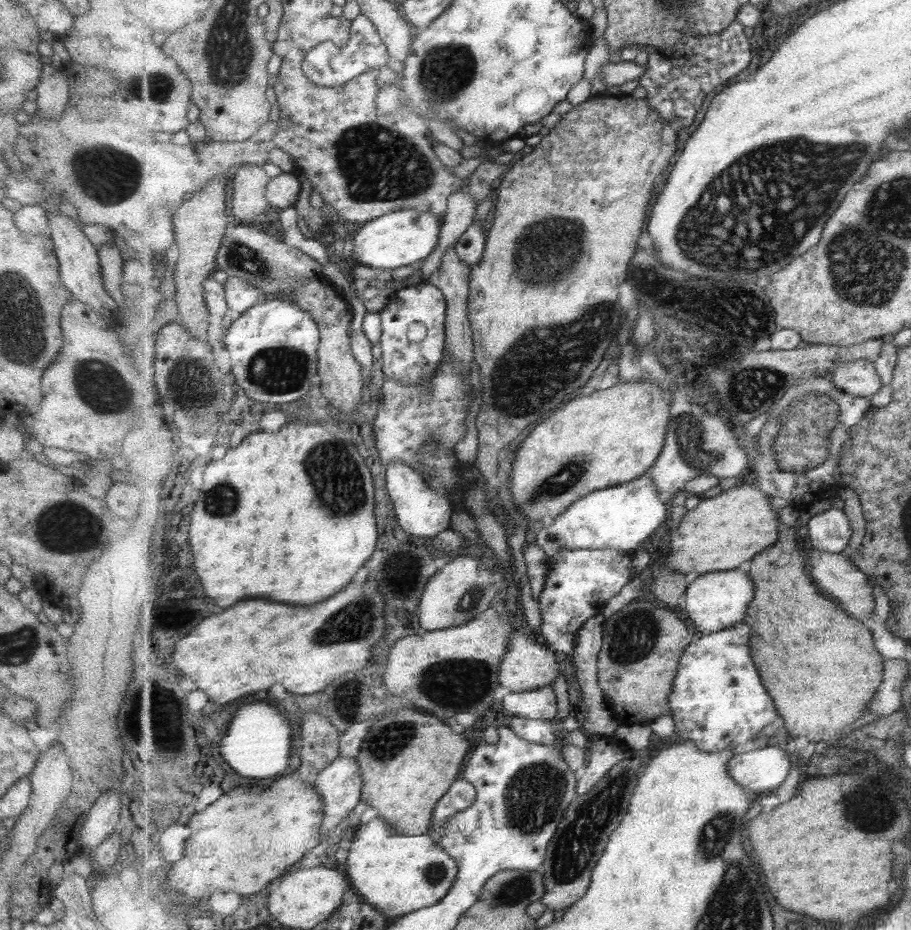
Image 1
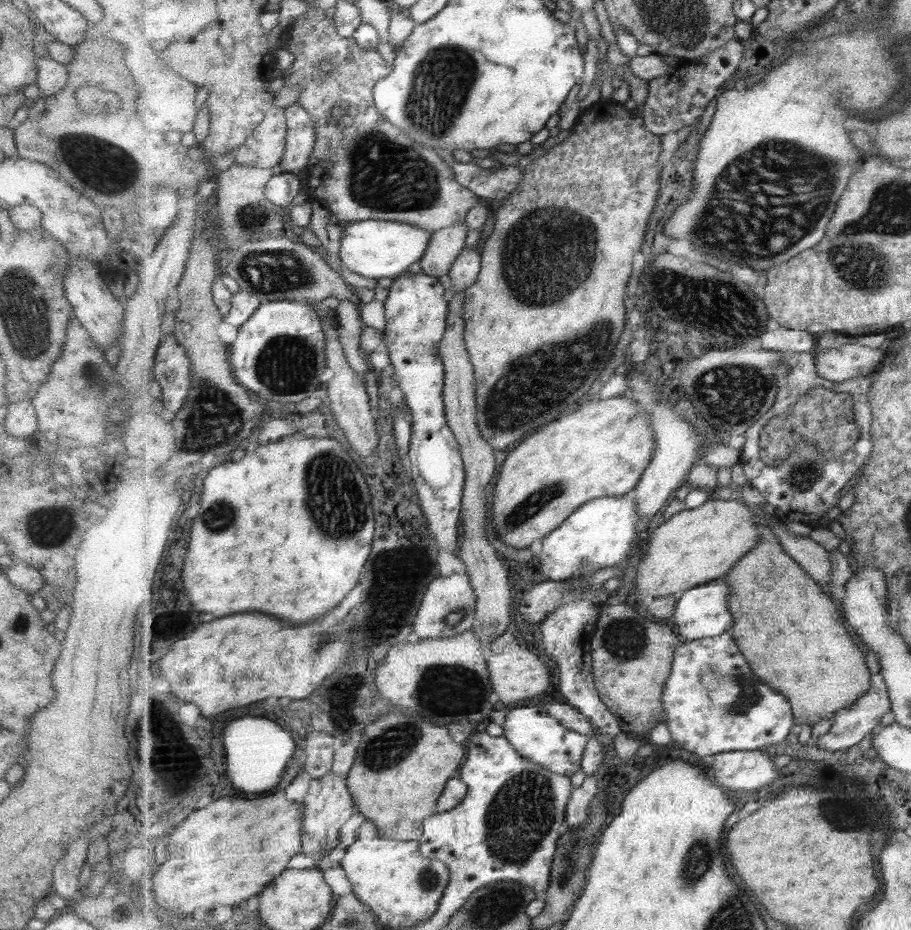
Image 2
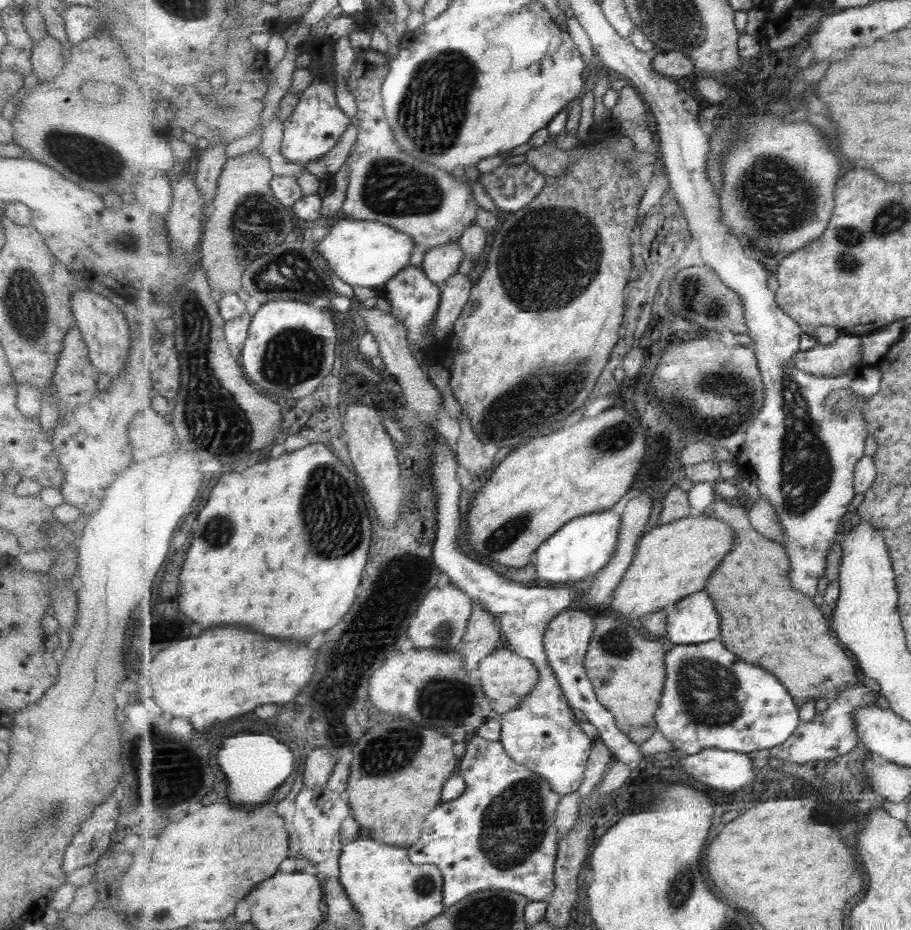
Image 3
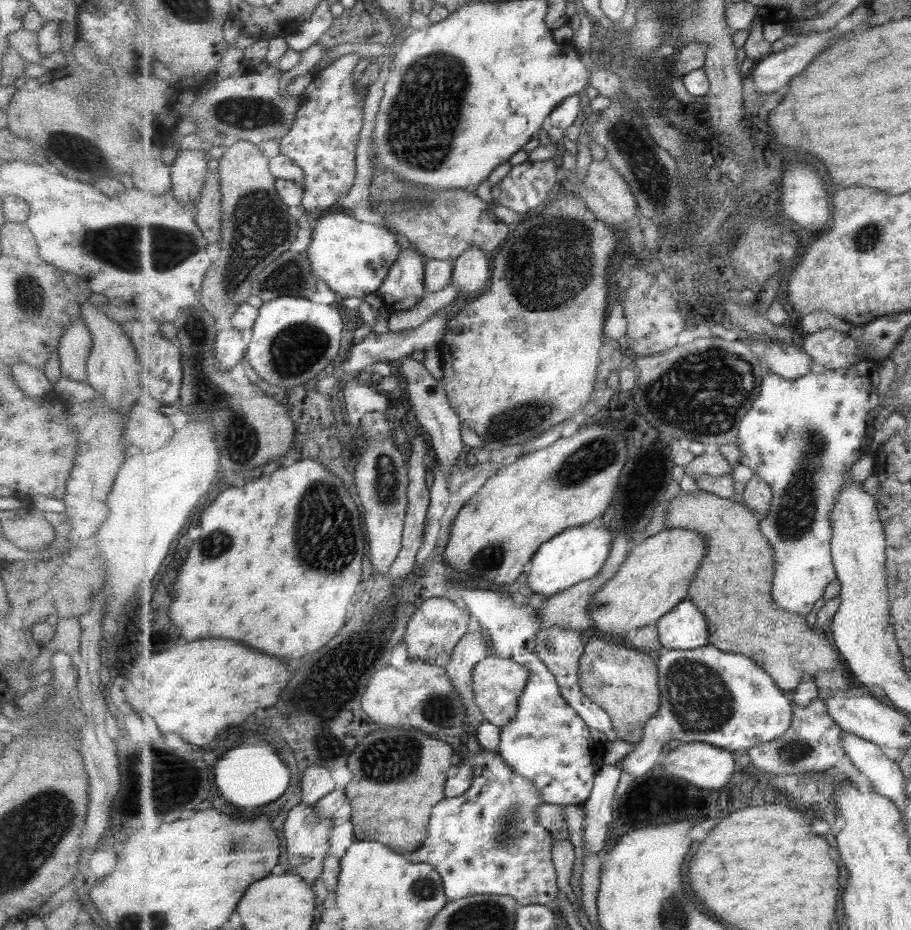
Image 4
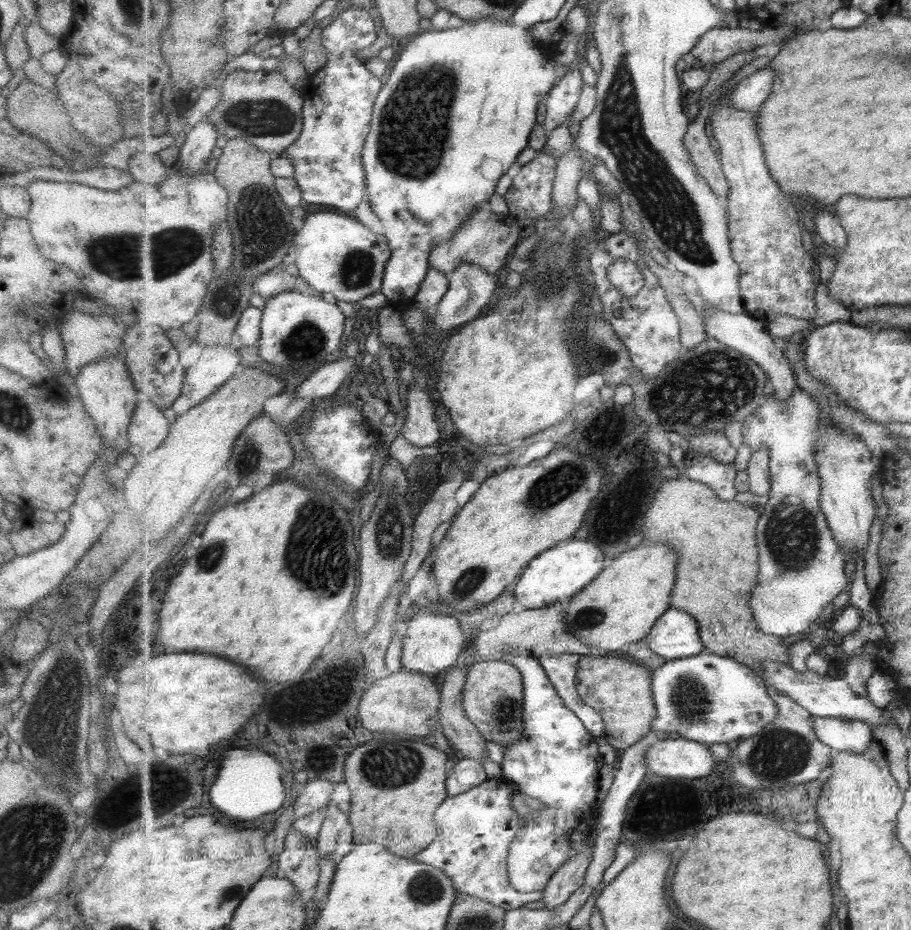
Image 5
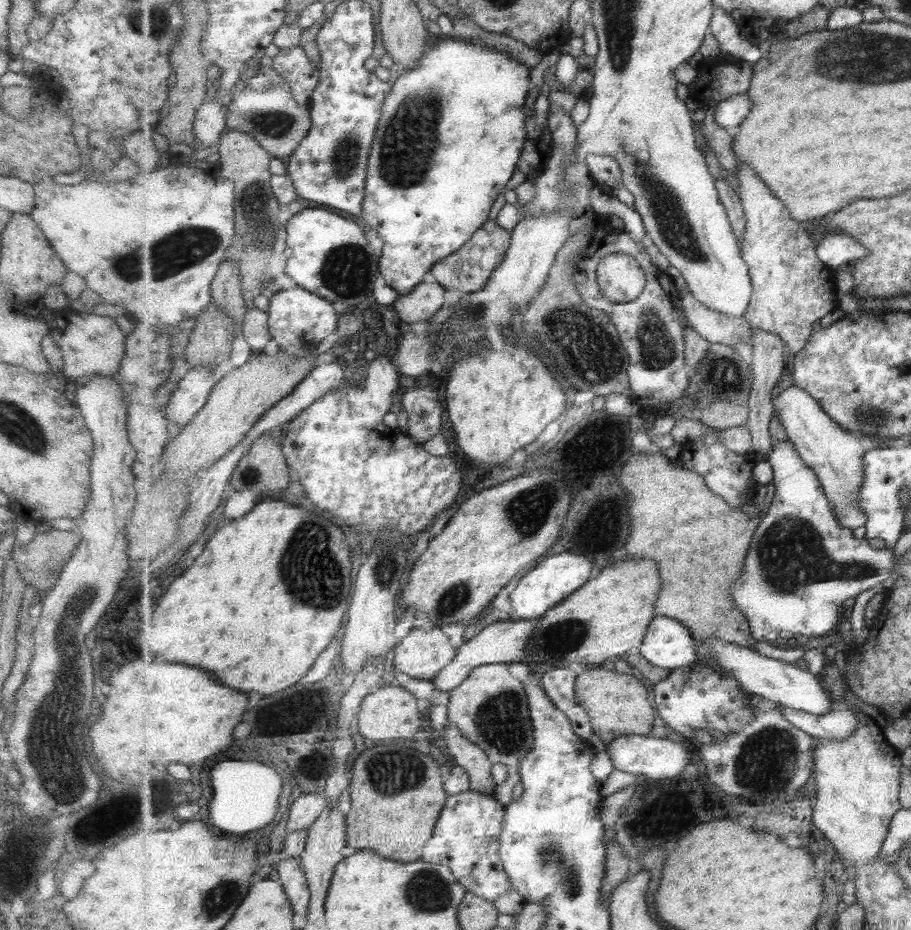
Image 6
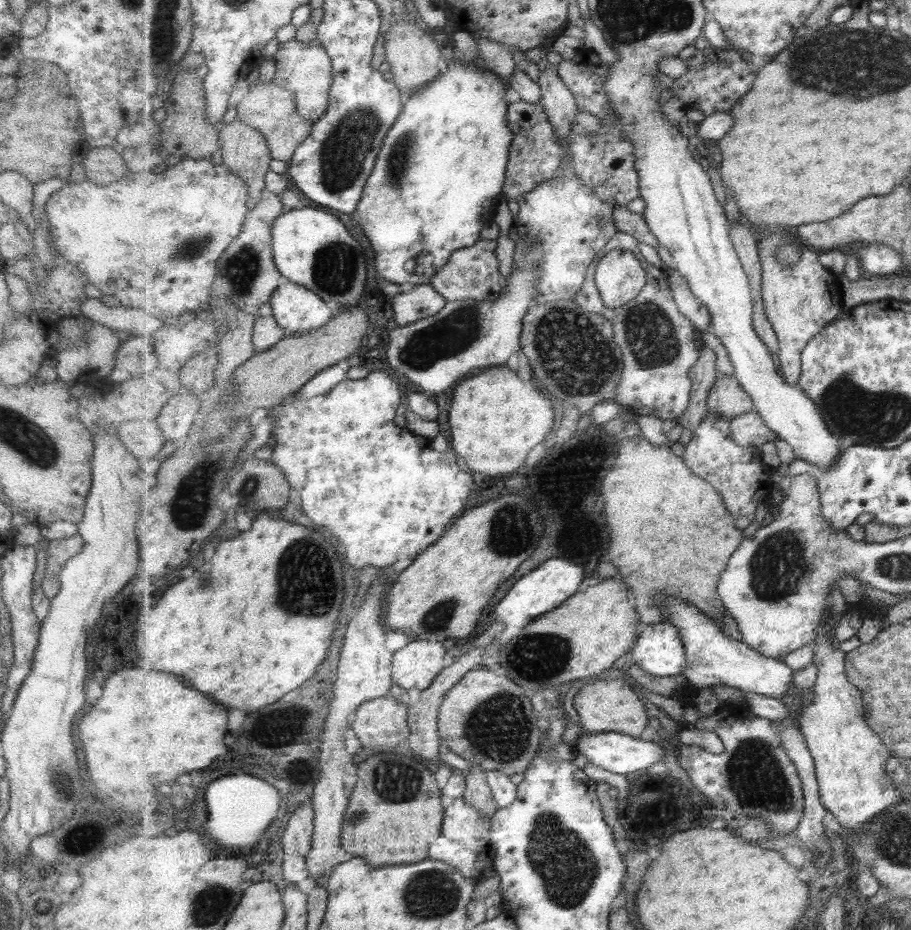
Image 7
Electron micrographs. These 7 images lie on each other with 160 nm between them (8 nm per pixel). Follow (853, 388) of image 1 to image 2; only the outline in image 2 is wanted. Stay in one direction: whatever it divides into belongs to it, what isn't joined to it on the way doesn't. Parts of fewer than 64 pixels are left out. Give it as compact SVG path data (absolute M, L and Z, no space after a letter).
M849 343L835 350L815 351L815 358L822 378L845 383L860 376L874 375L881 368L885 353L879 348Z

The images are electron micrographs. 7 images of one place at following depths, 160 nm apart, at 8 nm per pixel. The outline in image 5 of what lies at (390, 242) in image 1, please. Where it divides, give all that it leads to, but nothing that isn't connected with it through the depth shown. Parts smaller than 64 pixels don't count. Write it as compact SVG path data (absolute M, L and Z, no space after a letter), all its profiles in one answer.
M317 212L317 214L311 214L311 216L307 216L307 222L301 222L301 224L299 224L299 228L301 228L301 232L297 233L297 238L295 238L294 241L295 250L297 250L294 265L295 272L298 276L303 278L304 281L311 286L311 288L317 290L318 292L330 292L337 300L343 300L350 303L358 303L359 300L363 300L363 298L367 298L367 296L371 296L371 294L375 294L375 292L381 292L384 284L387 264L393 257L392 249L390 248L389 242L385 235L377 234L367 225L364 225L361 221L358 221L356 217L351 217L349 214L335 214L335 212Z

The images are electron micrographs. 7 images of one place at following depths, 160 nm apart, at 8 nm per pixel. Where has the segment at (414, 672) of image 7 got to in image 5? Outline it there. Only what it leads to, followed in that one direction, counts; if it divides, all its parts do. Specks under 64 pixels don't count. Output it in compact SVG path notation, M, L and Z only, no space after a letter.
M421 608L408 619L408 628L405 630L402 646L404 668L426 675L434 675L437 672L443 672L443 670L449 671L457 664L459 654L465 649L464 627L453 616L448 614L443 616L437 610Z

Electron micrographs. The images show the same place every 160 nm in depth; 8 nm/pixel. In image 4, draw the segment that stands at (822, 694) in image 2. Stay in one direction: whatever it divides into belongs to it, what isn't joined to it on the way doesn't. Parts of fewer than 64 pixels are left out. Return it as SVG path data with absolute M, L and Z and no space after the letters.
M705 490L682 492L670 502L667 513L669 530L683 528L691 532L701 532L706 536L709 554L706 554L699 570L699 576L691 585L688 599L696 602L706 614L710 624L711 644L725 652L742 654L752 658L764 668L782 689L794 693L803 686L804 678L809 676L817 680L819 672L838 670L841 654L829 641L827 634L813 630L805 616L787 612L773 602L773 582L776 575L774 550L769 539L761 532L761 518L743 502L734 502L733 498L721 498Z

